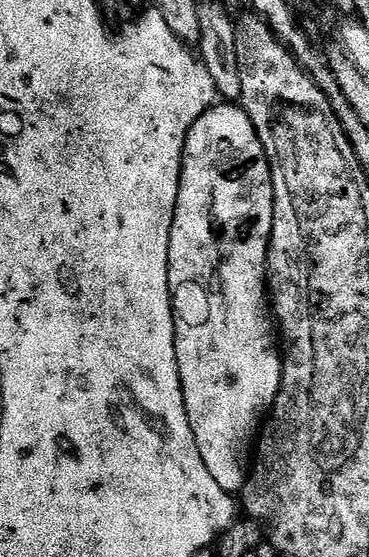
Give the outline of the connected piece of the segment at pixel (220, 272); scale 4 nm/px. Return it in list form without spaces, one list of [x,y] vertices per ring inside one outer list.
[[[219,102],[215,107],[203,112],[197,122],[189,130],[185,138],[181,178],[177,190],[177,206],[173,214],[173,226],[169,238],[169,290],[171,291],[171,309],[175,315],[175,349],[177,350],[177,366],[181,374],[181,386],[185,398],[185,410],[189,414],[189,426],[193,430],[193,438],[197,442],[197,450],[201,450],[201,458],[209,474],[213,474],[213,482],[221,486],[221,490],[232,494],[242,493],[245,482],[253,467],[253,449],[261,432],[265,417],[275,405],[277,394],[283,381],[283,353],[281,340],[277,335],[277,321],[269,303],[269,285],[267,283],[267,251],[271,245],[271,231],[275,217],[275,187],[271,177],[271,167],[267,161],[265,150],[261,146],[261,138],[249,118],[249,114],[235,102]]]

